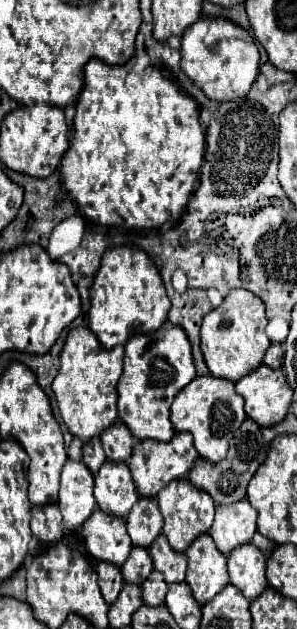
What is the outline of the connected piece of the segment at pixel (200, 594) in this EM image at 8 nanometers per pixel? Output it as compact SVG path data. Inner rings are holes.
M202 533L198 539L194 539L194 543L186 551L186 557L186 583L190 585L194 599L204 605L230 583L226 571L226 557L216 549L208 533Z

